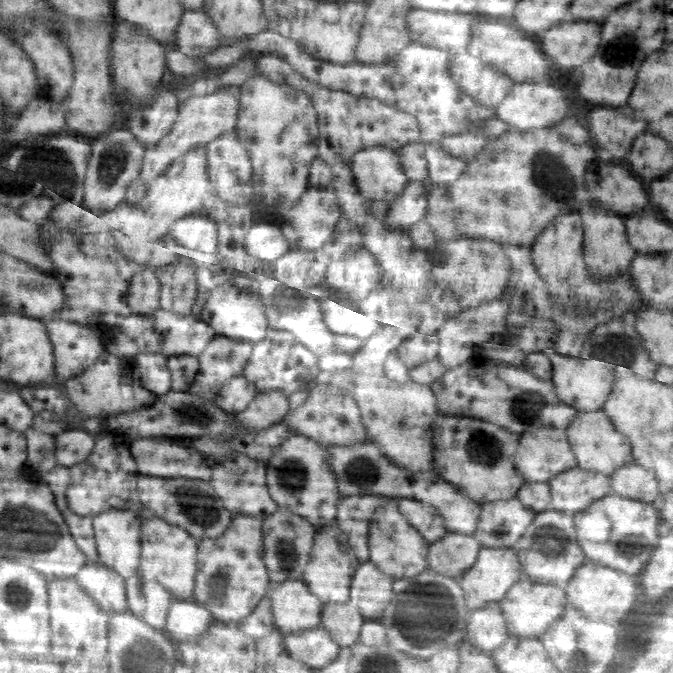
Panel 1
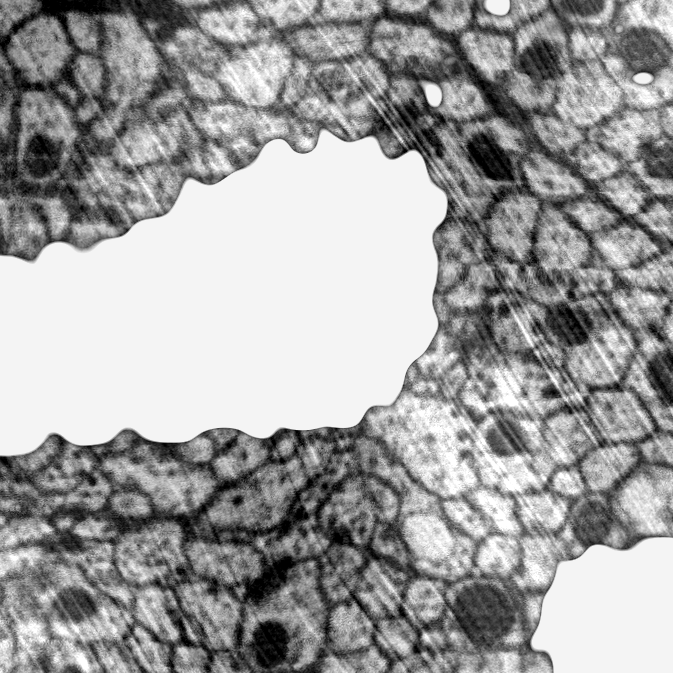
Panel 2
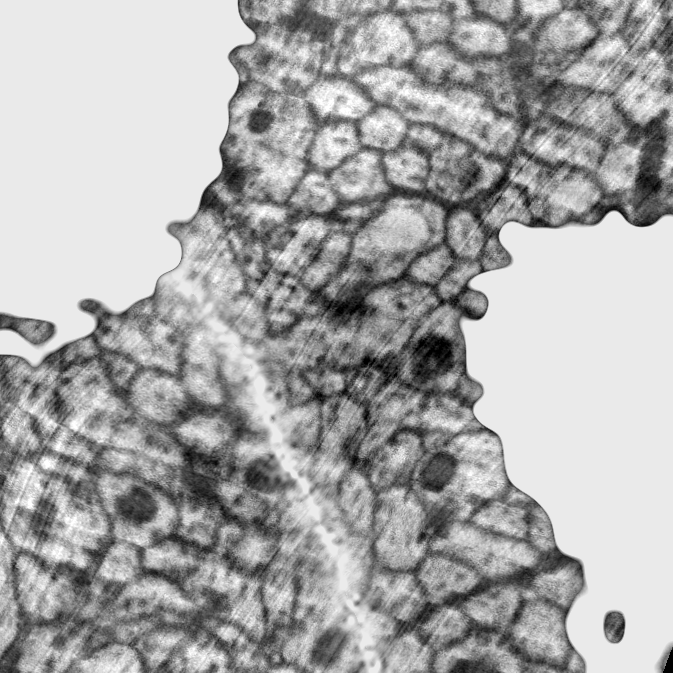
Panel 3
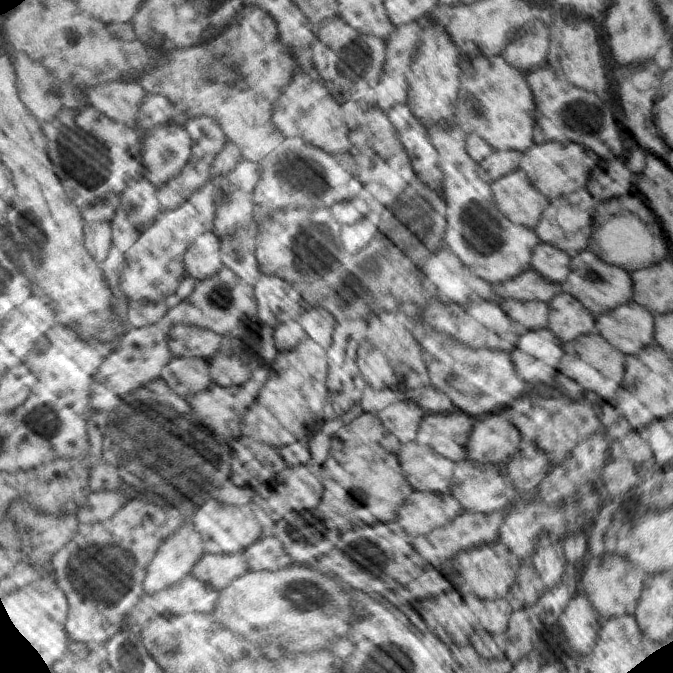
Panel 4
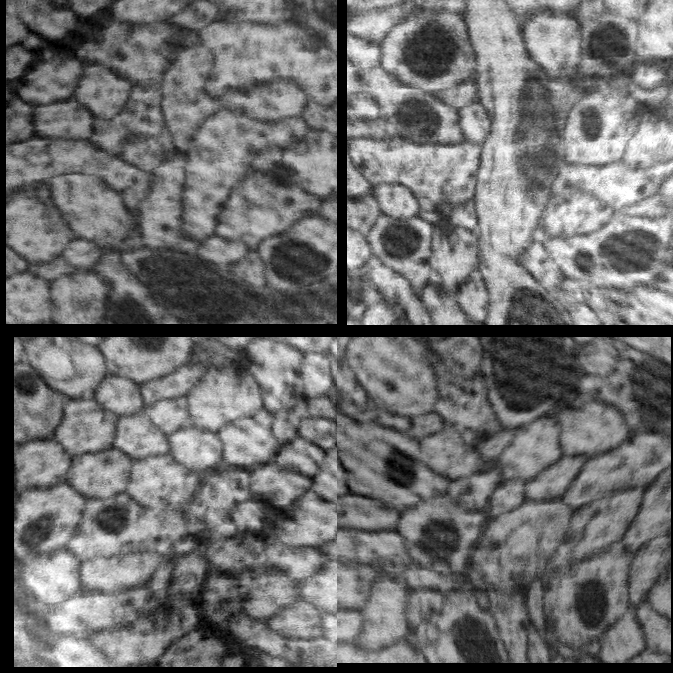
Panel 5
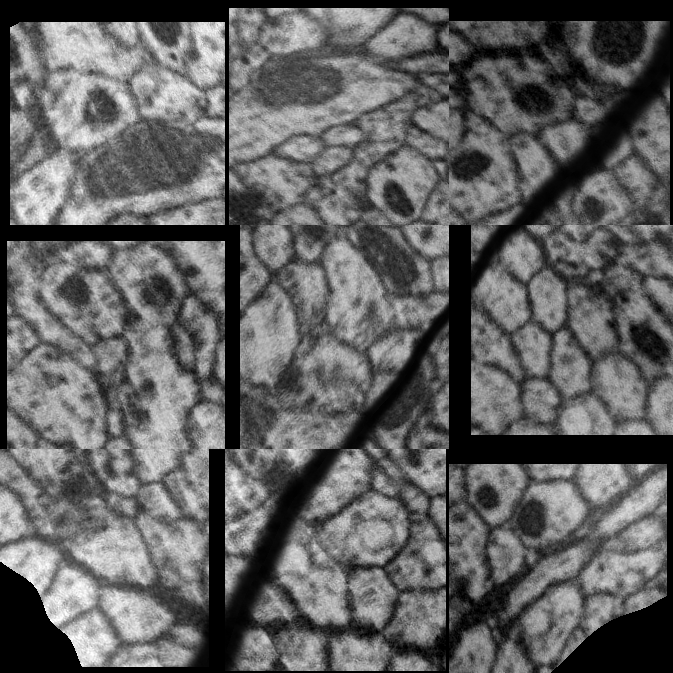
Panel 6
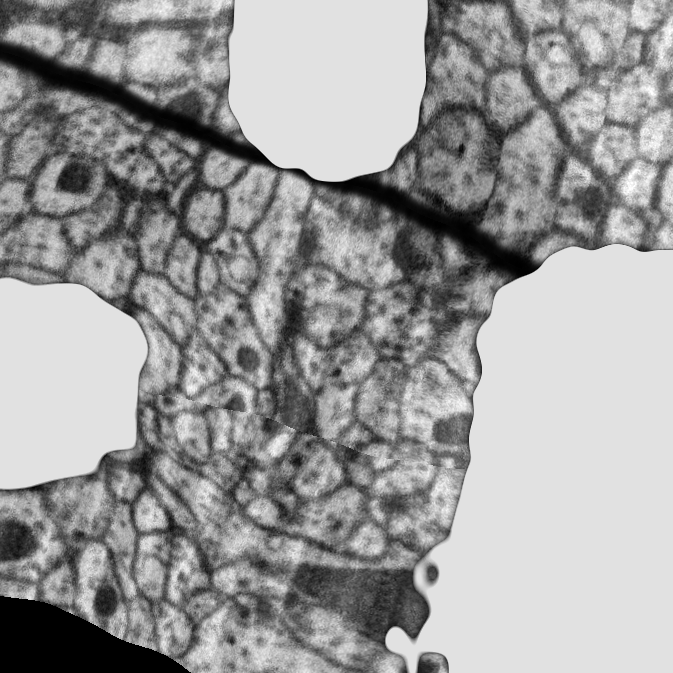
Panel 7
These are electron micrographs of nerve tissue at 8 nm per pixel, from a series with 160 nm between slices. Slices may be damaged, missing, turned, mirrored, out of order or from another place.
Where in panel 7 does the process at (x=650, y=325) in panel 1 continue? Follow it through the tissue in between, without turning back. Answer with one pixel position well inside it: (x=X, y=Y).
(x=509, y=98)

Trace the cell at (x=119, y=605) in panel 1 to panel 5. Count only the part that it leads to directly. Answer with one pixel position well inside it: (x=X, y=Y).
(x=555, y=481)

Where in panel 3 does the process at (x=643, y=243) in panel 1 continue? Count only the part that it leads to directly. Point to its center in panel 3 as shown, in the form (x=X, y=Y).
(x=398, y=593)

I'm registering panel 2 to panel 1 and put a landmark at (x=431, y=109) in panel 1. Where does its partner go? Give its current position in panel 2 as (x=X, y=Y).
(x=369, y=120)

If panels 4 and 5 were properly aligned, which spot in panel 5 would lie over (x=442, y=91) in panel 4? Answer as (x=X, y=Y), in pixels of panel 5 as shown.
(x=70, y=205)

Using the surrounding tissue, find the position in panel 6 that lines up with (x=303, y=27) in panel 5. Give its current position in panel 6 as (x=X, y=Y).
(x=134, y=423)

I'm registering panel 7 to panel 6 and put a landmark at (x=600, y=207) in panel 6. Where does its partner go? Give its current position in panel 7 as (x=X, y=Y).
(x=59, y=169)

